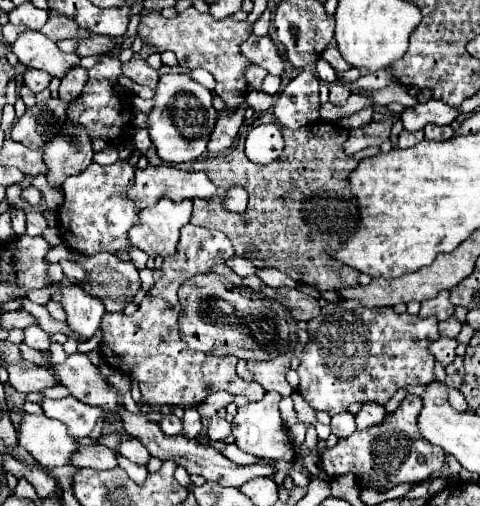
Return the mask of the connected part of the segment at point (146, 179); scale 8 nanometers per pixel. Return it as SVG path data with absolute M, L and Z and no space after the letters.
M162 164L136 170L136 180L128 196L136 200L140 208L152 208L162 196L168 196L172 202L194 198L210 200L216 196L216 186L204 172L188 172Z

